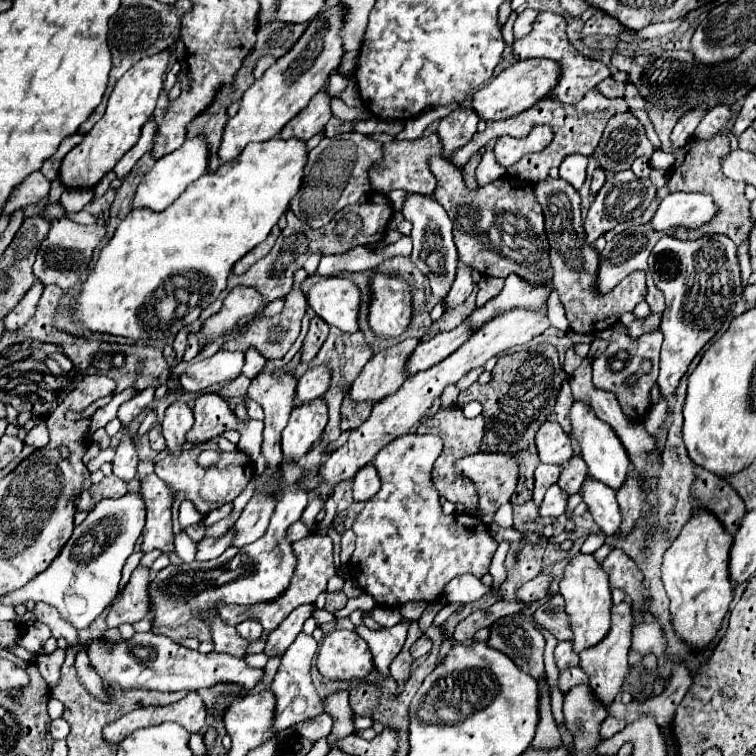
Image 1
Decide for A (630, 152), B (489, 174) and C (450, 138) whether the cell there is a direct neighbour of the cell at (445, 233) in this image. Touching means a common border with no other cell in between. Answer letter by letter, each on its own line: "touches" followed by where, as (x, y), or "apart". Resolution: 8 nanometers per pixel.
A: apart
B: apart
C: apart

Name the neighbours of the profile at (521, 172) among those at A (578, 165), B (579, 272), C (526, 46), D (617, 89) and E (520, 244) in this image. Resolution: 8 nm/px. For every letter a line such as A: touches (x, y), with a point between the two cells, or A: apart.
A: touches (572, 154)
B: touches (541, 180)
C: touches (575, 102)
D: touches (606, 95)
E: touches (520, 179)

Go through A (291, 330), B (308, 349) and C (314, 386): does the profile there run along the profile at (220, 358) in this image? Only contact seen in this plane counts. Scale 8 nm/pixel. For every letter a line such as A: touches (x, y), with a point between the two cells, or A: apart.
A: touches (234, 350)
B: apart
C: apart

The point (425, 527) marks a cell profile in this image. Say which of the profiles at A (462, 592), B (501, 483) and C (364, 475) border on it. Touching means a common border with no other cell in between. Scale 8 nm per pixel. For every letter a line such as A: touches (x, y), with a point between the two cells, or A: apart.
A: touches (454, 577)
B: touches (481, 520)
C: touches (380, 482)

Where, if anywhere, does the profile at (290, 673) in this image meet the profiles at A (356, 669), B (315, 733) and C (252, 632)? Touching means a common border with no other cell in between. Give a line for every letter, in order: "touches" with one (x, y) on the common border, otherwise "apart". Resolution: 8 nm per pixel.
A: touches (317, 650)
B: touches (311, 719)
C: apart

